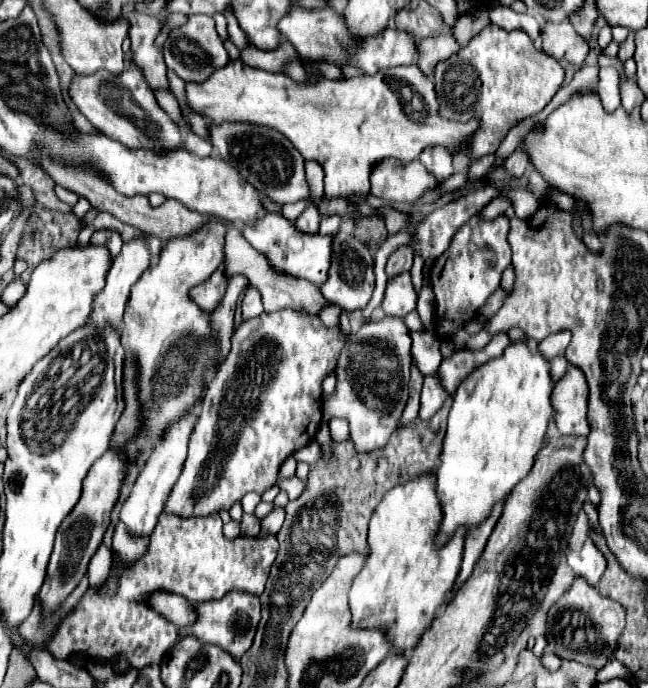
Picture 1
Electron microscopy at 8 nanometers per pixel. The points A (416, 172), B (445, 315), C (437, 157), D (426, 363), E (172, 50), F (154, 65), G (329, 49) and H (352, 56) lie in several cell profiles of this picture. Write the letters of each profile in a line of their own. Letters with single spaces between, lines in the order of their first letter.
A
B
C
D
E
F
G H

